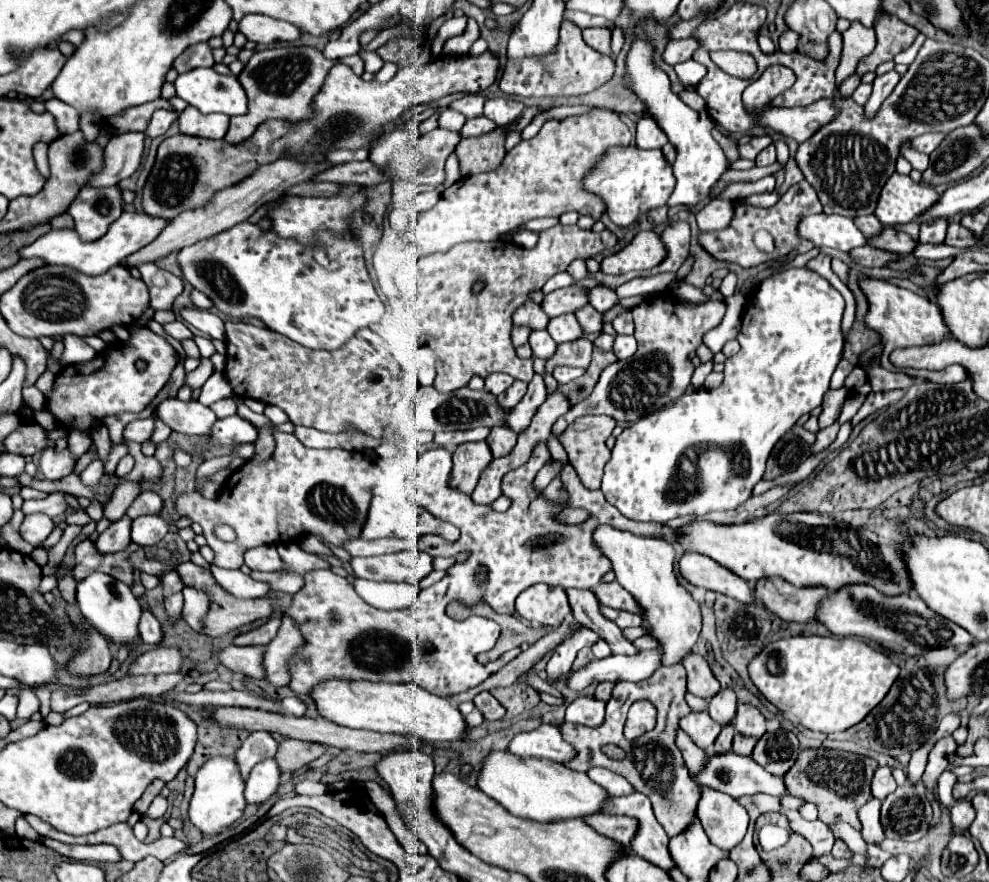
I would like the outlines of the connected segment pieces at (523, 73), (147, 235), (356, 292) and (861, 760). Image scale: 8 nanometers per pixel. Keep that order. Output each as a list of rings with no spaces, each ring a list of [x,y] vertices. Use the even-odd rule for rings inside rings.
[[[564,21],[560,29],[560,45],[558,51],[548,55],[544,61],[516,61],[508,59],[500,89],[508,95],[518,97],[570,97],[570,95],[584,95],[606,81],[610,81],[614,75],[614,61],[612,57],[604,57],[602,53],[596,53],[592,47],[588,47],[582,39],[582,29],[574,25],[572,21]]]
[[[122,213],[118,221],[114,221],[108,229],[108,233],[94,243],[84,243],[80,241],[78,233],[74,229],[62,229],[56,231],[52,229],[50,233],[46,233],[44,237],[40,237],[38,241],[34,241],[32,245],[24,247],[20,251],[22,259],[28,257],[42,257],[46,259],[46,263],[50,265],[70,265],[80,273],[88,273],[88,275],[102,275],[106,273],[110,267],[118,265],[122,259],[126,259],[128,255],[136,253],[138,249],[146,247],[148,243],[152,243],[160,231],[168,225],[168,219],[160,219],[160,217],[150,217],[146,213]]]
[[[246,221],[226,229],[224,233],[218,233],[216,237],[210,237],[208,241],[198,241],[196,245],[184,247],[178,253],[178,263],[182,267],[184,281],[206,293],[222,313],[236,319],[256,317],[268,329],[282,333],[304,347],[332,351],[340,349],[362,327],[378,323],[384,313],[384,305],[368,277],[362,257],[362,243],[348,237],[334,239],[332,233],[318,233],[318,237],[328,243],[328,257],[340,263],[338,271],[328,271],[318,265],[312,257],[312,251],[304,249],[304,245],[298,241],[284,241],[282,237],[276,237],[274,231],[262,231],[258,225],[250,225]]]
[[[804,749],[798,761],[792,765],[788,773],[784,773],[782,781],[792,797],[804,797],[806,801],[818,807],[818,819],[822,823],[840,823],[846,821],[852,827],[860,829],[858,809],[872,797],[870,781],[876,771],[876,759],[862,757],[856,753],[834,751],[834,749]]]

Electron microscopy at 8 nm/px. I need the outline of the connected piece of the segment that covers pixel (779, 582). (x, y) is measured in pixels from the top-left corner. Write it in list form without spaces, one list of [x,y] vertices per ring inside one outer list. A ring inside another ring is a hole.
[[[766,577],[754,583],[754,591],[762,605],[784,617],[784,621],[796,623],[812,623],[812,613],[816,613],[816,605],[820,597],[828,591],[826,587],[794,587],[782,577]]]

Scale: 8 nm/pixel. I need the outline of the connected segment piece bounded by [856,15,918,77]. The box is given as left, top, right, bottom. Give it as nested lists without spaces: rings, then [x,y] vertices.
[[[896,15],[880,17],[880,21],[876,23],[874,29],[876,29],[878,43],[876,43],[876,49],[868,57],[860,59],[858,69],[856,69],[858,77],[862,77],[868,71],[876,71],[876,67],[884,61],[892,61],[894,55],[908,49],[918,35],[916,27],[906,25]]]

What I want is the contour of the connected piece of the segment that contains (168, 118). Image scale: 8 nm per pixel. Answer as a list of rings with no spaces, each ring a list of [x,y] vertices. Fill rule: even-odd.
[[[158,109],[158,111],[152,115],[152,119],[150,119],[150,123],[148,123],[148,129],[144,131],[146,137],[152,137],[152,139],[154,139],[154,137],[164,135],[164,133],[168,131],[168,127],[172,125],[172,121],[176,121],[176,113]]]

